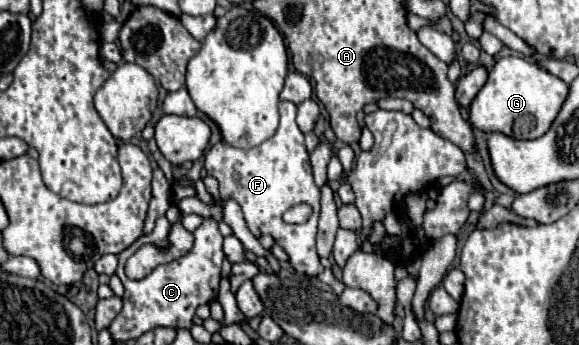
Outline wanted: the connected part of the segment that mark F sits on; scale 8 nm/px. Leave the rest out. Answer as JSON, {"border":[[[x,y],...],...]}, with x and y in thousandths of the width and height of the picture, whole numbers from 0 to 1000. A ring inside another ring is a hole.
{"border":[[[485,296],[482,330],[485,354],[478,383],[440,429],[402,429],[385,412],[375,412],[361,446],[354,452],[354,493],[378,528],[382,574],[402,574],[413,586],[423,643],[437,684],[447,690],[451,678],[468,678],[475,707],[482,707],[496,742],[499,765],[530,800],[551,800],[558,771],[551,759],[544,725],[544,684],[547,684],[547,632],[551,632],[551,545],[541,528],[534,441],[527,435],[523,383],[509,359],[509,301]],[[513,591],[534,591],[541,603],[537,626],[523,649],[496,649],[485,638],[485,620]]]}

